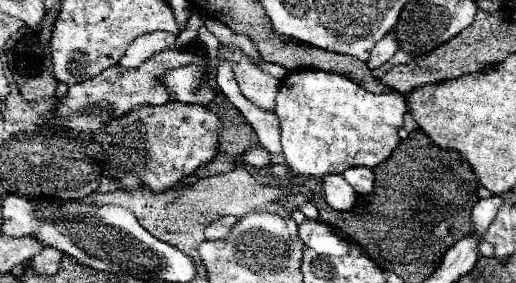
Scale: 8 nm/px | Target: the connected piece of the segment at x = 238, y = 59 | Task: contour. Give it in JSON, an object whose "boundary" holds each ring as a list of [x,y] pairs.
{"boundary":[[[220,48],[220,60],[230,60],[234,66],[234,76],[240,84],[240,92],[258,108],[274,110],[274,98],[278,94],[278,80],[270,74],[264,74],[254,62],[250,62],[240,50]]]}

